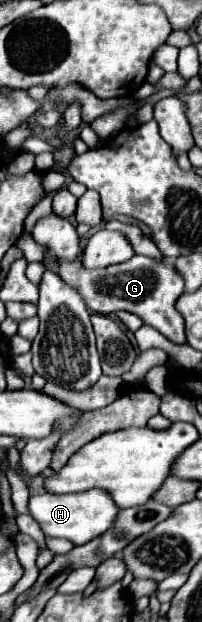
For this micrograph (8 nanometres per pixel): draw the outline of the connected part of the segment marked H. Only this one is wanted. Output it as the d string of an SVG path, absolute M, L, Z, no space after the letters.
M100 488L74 492L74 494L50 494L50 492L38 494L38 496L30 498L28 508L30 508L32 518L38 520L40 528L46 536L66 538L74 546L86 544L86 542L94 540L96 536L104 534L108 528L112 528L112 524L118 516L118 506L112 500L110 492L100 490Z

